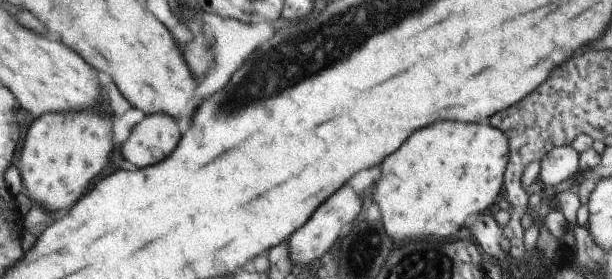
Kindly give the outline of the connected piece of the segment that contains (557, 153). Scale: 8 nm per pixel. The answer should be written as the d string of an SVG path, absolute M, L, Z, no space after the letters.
M570 146L551 149L542 159L539 178L548 187L556 187L579 169L579 153Z

